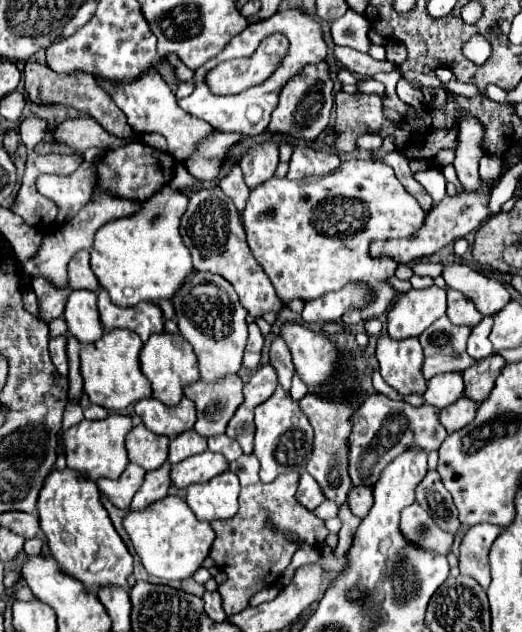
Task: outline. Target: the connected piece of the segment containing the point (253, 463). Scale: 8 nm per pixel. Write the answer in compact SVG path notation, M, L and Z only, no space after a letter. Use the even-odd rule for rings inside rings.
M243 455L229 463L229 471L233 471L241 481L239 511L231 519L211 523L217 537L211 545L209 557L227 575L227 581L221 583L217 591L223 597L225 613L233 615L247 609L257 591L275 585L281 579L281 573L285 573L285 567L291 563L299 543L317 545L319 541L325 541L329 531L323 519L315 517L295 499L299 473L277 477L277 481L265 485L259 479L259 461L253 455ZM289 535L297 535L299 543Z

